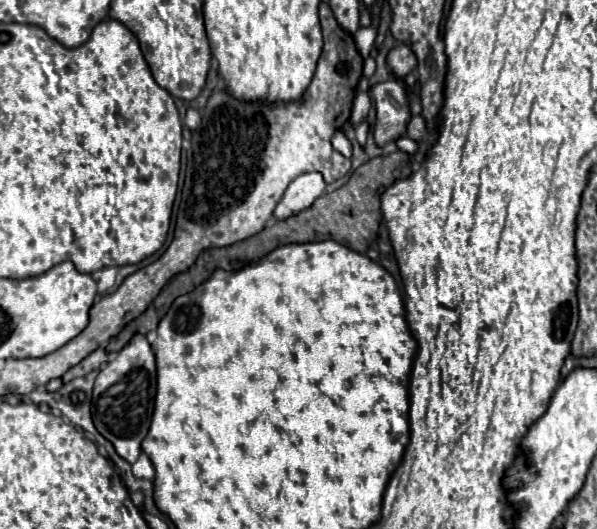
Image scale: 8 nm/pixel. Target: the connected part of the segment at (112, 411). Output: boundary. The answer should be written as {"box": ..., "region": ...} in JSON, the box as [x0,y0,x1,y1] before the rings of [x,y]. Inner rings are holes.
{"box":[92,334,156,464],"region":[[[136,334],[120,354],[100,370],[94,384],[92,398],[92,420],[96,430],[112,442],[116,452],[130,464],[138,460],[142,454],[140,444],[148,434],[152,412],[154,412],[154,396],[156,396],[156,362],[154,352],[146,340],[146,336]]]}

